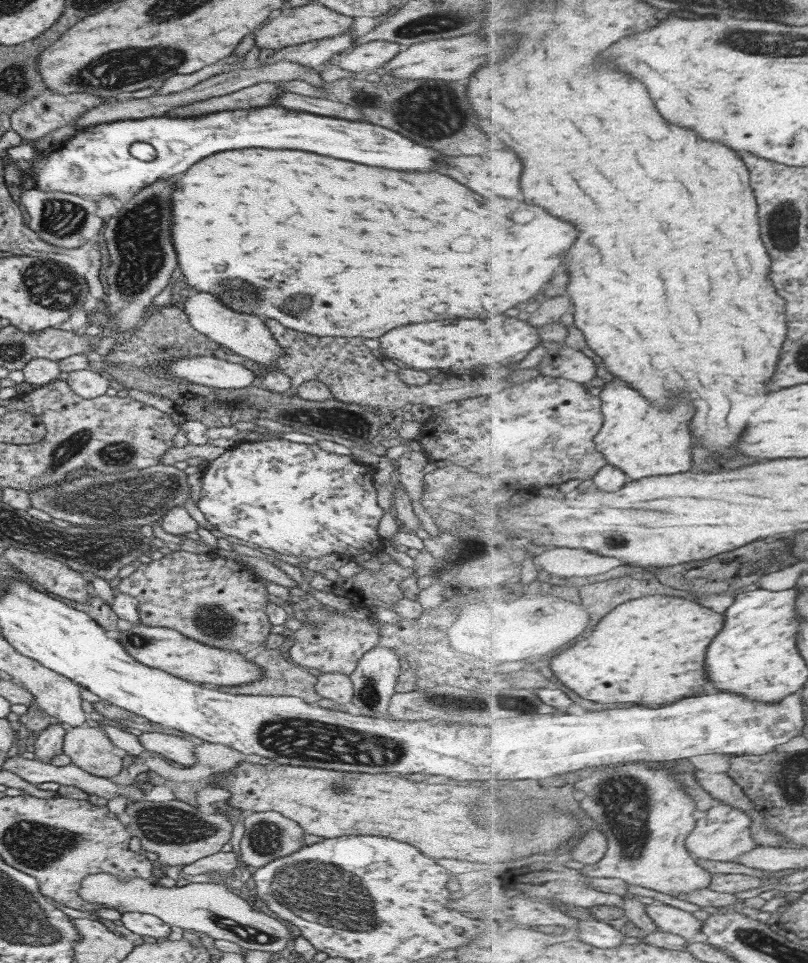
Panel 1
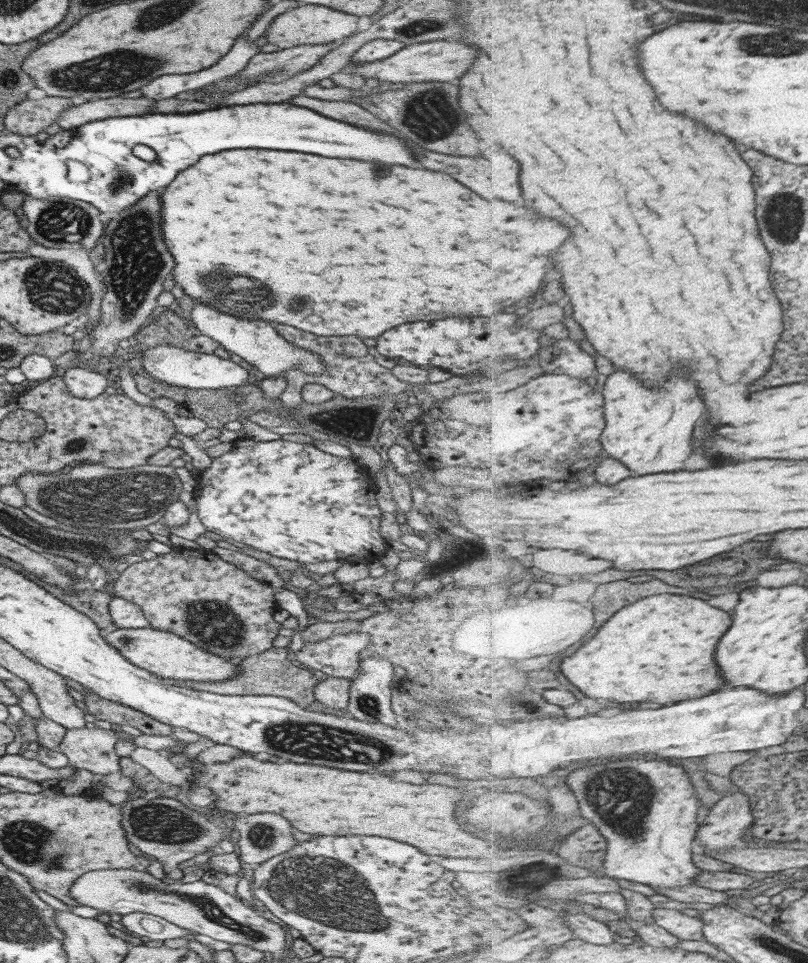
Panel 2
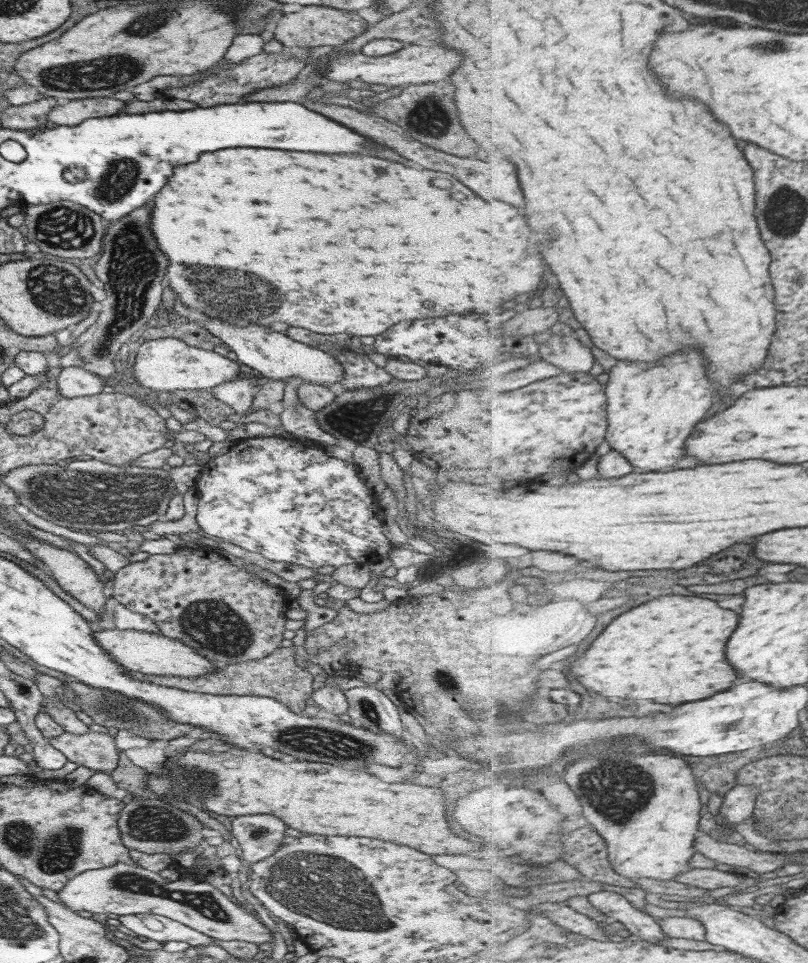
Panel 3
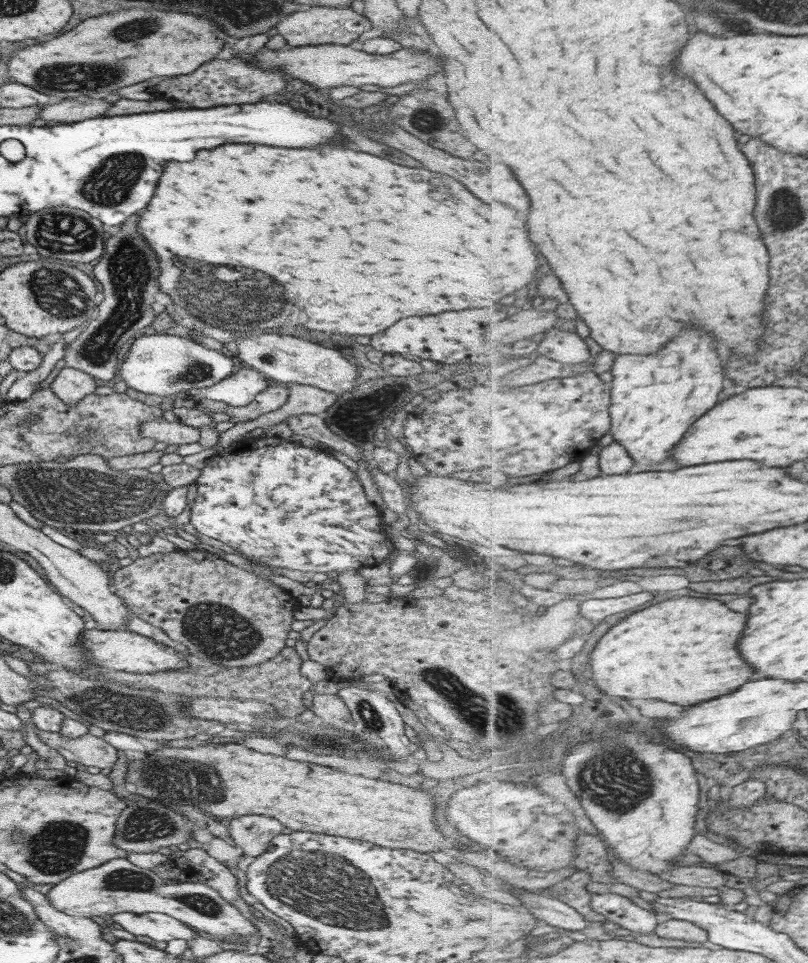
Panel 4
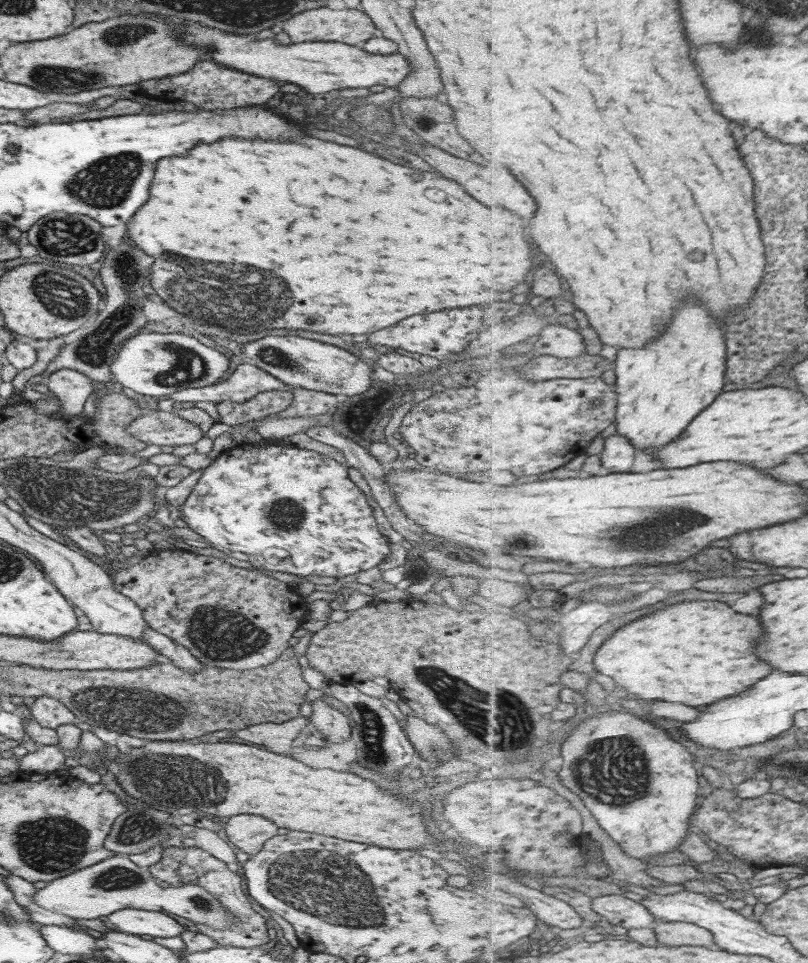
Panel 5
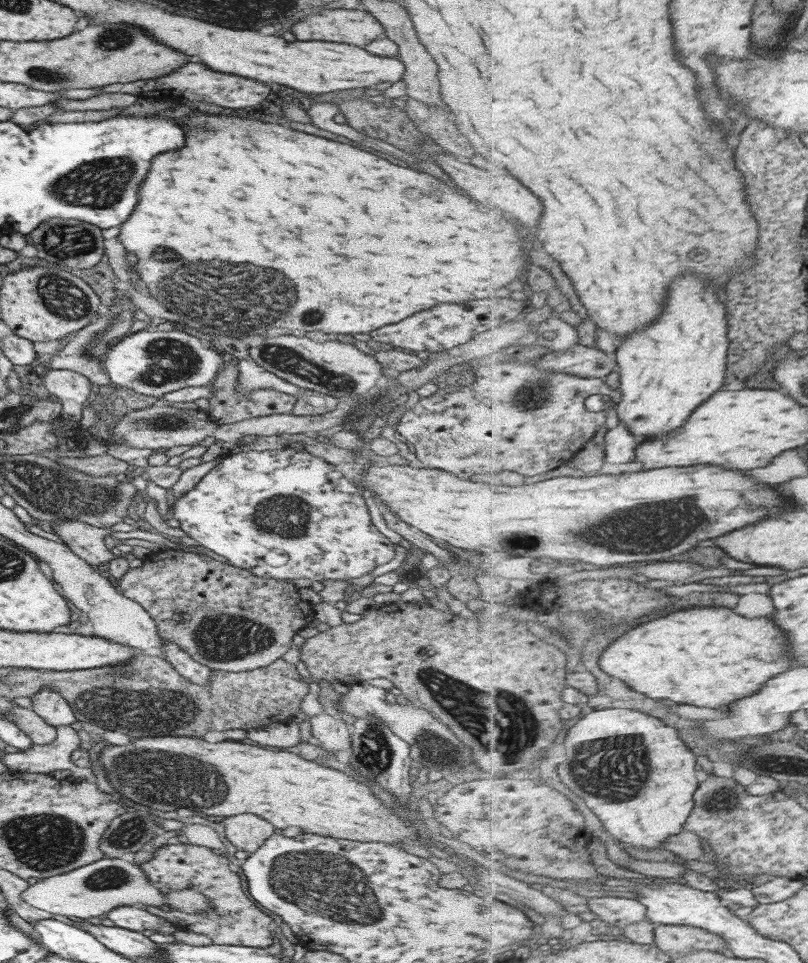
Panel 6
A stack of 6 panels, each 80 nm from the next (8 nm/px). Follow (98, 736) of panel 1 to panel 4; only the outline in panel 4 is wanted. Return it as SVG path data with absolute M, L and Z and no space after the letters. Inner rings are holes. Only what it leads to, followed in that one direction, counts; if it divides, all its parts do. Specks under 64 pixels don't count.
M37 728L34 731L43 744L56 750L65 761L78 762L90 771L106 772L117 758L117 750L113 746L90 733L77 738L65 738L58 732Z

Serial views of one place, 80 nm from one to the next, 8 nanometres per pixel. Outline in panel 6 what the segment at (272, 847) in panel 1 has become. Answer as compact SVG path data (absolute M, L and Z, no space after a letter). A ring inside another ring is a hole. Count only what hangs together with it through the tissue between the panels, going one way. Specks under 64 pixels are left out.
M247 813L223 817L220 823L225 827L225 839L236 849L250 853L275 832L269 822Z

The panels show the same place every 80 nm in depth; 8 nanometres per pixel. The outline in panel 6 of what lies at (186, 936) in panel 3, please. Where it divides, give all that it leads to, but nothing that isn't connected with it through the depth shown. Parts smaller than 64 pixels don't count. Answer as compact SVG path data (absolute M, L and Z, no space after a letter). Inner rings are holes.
M116 906L105 915L113 926L130 930L131 932L139 932L143 930L152 930L158 934L171 935L176 932L176 927L168 920L149 914L140 906Z

